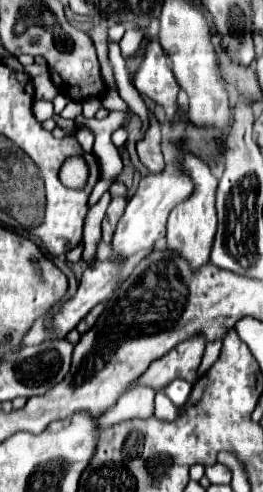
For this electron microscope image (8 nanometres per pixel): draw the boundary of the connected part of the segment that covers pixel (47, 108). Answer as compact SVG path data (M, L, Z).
M35 101L33 103L33 115L39 119L39 121L45 121L45 119L51 119L53 117L53 103L49 101Z

